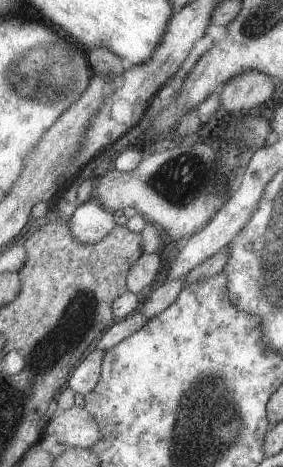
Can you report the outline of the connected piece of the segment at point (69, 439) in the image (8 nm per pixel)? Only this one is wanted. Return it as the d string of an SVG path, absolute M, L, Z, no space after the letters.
M78 406L56 412L47 422L46 433L56 436L64 447L90 449L101 436L99 425L85 409Z

